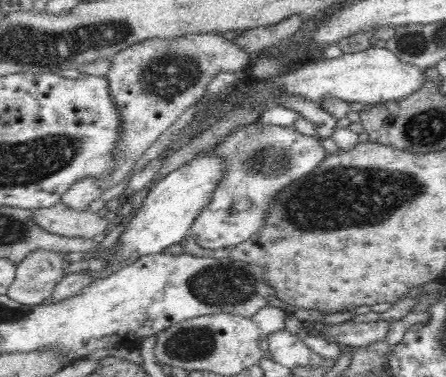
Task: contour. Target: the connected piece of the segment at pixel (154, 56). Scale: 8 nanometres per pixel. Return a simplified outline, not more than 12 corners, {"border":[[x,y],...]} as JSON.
{"border":[[222,33],[152,37],[106,75],[122,118],[108,179],[60,203],[86,211],[202,98],[256,54]]}

